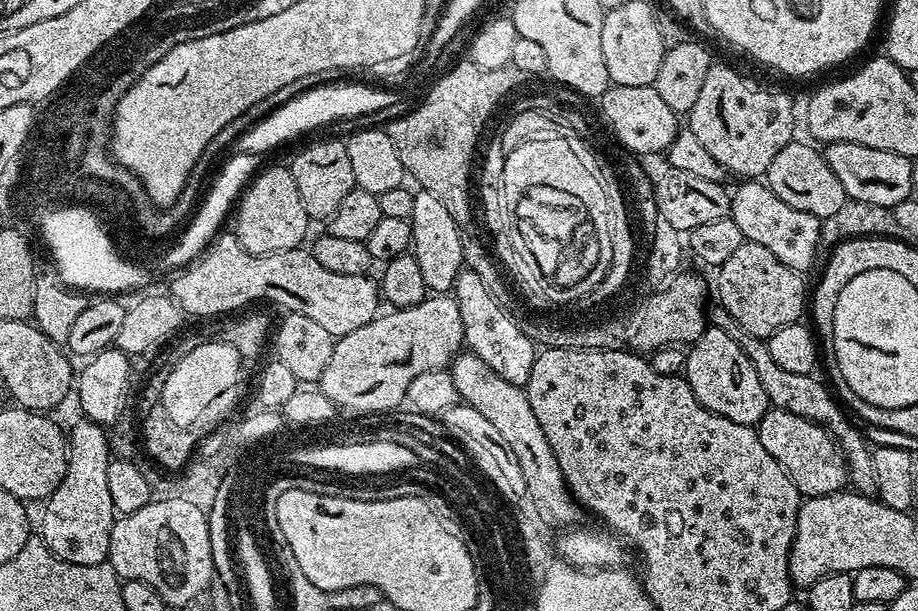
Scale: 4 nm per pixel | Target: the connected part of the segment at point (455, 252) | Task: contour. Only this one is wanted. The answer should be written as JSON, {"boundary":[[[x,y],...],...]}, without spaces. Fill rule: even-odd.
{"boundary":[[[420,190],[412,197],[412,246],[411,251],[416,257],[418,266],[422,270],[422,282],[426,282],[429,293],[432,294],[448,294],[456,287],[456,280],[459,278],[464,263],[464,238],[460,231],[460,227],[454,222],[454,218],[450,218],[450,210],[446,210],[446,206],[442,202],[442,198],[438,198],[433,192]]]}

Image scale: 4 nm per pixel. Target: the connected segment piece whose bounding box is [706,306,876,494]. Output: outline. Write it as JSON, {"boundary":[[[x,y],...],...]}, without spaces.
{"boundary":[[[719,306],[713,308],[713,312],[711,309],[707,313],[707,323],[711,327],[730,334],[730,338],[734,338],[734,342],[738,342],[738,346],[742,346],[746,358],[750,358],[750,362],[754,362],[754,371],[758,374],[758,382],[762,382],[762,390],[766,390],[769,405],[824,425],[824,429],[840,445],[840,451],[844,454],[844,462],[848,465],[851,487],[861,494],[871,493],[875,489],[876,483],[872,477],[874,462],[872,461],[870,444],[864,441],[863,434],[855,428],[857,425],[851,419],[848,421],[844,417],[843,410],[836,405],[831,390],[819,380],[819,375],[794,374],[791,370],[785,370],[784,367],[778,366],[778,362],[774,362],[774,357],[770,354],[765,341],[758,339],[754,334],[746,334],[746,330],[742,330],[742,326],[738,326],[738,322],[734,322],[734,318],[730,318],[730,314],[725,308]]]}

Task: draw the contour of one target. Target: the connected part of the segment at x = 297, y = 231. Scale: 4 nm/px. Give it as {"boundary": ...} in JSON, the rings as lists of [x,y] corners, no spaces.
{"boundary":[[[291,167],[268,168],[258,176],[243,189],[239,197],[234,212],[236,239],[247,252],[255,256],[301,247],[305,243],[304,235],[308,232],[310,218],[306,214],[306,206],[302,206],[302,198],[298,198],[298,186],[294,186]]]}

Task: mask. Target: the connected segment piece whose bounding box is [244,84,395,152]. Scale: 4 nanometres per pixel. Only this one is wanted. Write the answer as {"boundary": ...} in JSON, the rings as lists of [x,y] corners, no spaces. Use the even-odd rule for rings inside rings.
{"boundary":[[[328,84],[308,90],[284,103],[247,132],[244,140],[252,152],[268,152],[302,134],[338,120],[377,115],[383,107],[395,101],[391,89],[374,88],[364,84]]]}

